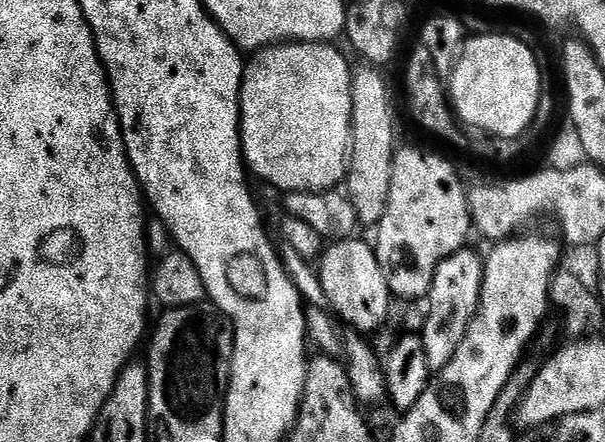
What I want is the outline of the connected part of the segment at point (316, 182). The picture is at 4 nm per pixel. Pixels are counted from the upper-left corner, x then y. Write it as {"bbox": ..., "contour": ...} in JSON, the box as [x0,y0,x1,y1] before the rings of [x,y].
{"bbox":[239,41,353,193],"contour":[[[288,41],[278,45],[272,45],[269,47],[264,47],[252,54],[250,56],[249,62],[246,64],[245,70],[243,72],[243,92],[239,98],[239,125],[241,128],[241,138],[243,140],[243,158],[245,160],[246,166],[249,168],[250,174],[252,176],[260,175],[267,183],[272,183],[275,187],[280,187],[283,193],[290,193],[292,191],[330,191],[332,189],[338,188],[340,184],[344,182],[347,165],[349,162],[349,148],[351,145],[351,114],[353,113],[353,97],[351,96],[351,77],[353,74],[353,67],[347,64],[347,59],[342,55],[341,52],[335,48],[330,42],[326,43],[300,43],[298,41]]]}

